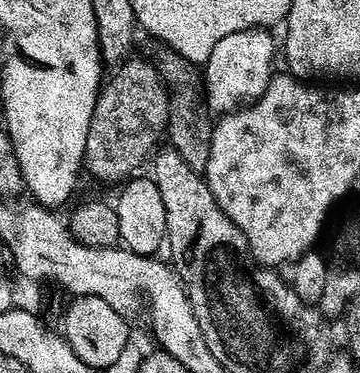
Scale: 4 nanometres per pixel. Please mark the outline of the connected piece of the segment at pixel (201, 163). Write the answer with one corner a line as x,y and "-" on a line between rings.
162,45
159,48
159,51
152,55
152,62
170,93
170,116
166,122
165,138
169,146
173,147
176,153
180,153
180,157
184,157
184,162
192,165
194,171
205,172
208,165
212,117
204,106
203,72
170,47

